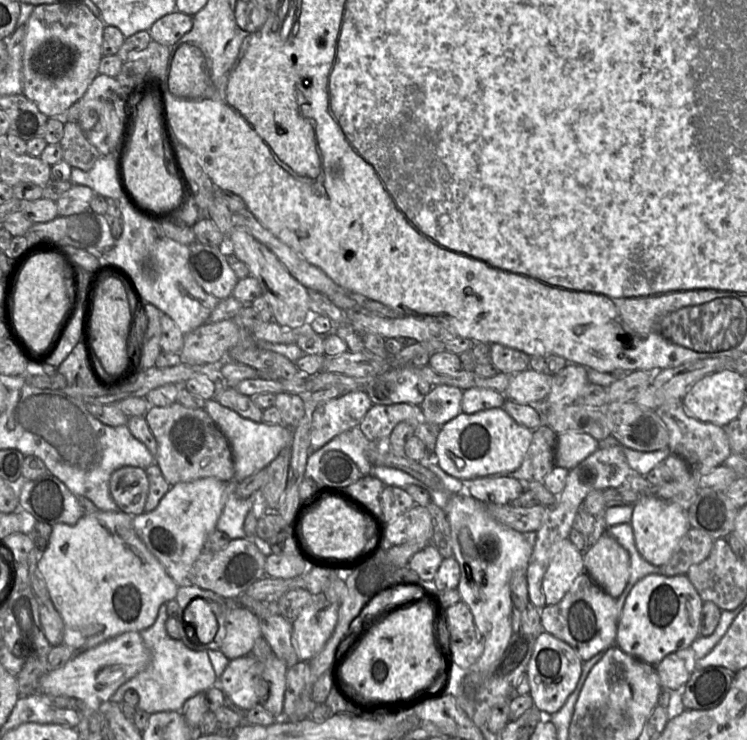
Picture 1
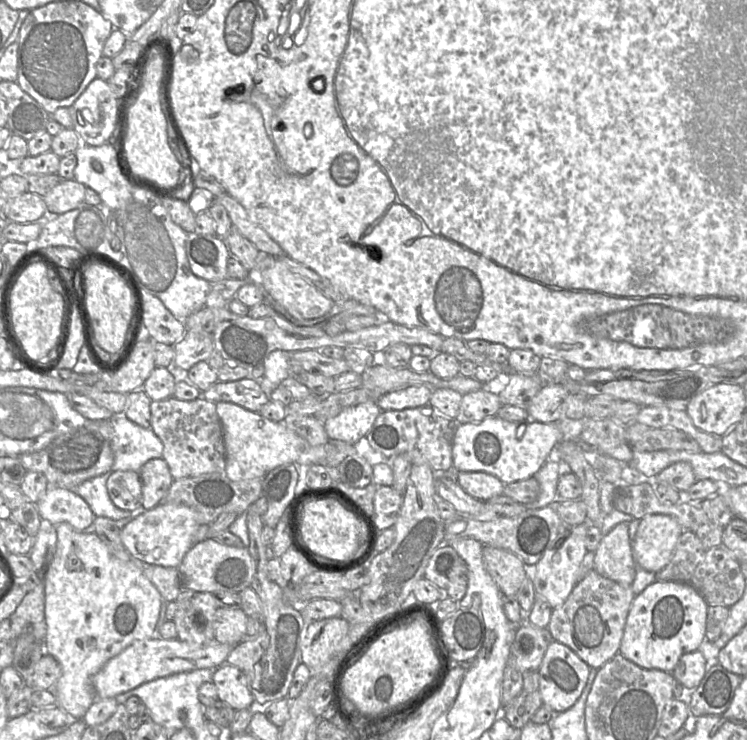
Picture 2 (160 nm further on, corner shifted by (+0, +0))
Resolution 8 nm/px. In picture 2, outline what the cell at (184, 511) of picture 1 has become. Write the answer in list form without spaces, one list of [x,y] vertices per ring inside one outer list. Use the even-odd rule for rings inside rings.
[[[160,503],[156,507],[138,513],[120,532],[127,552],[144,563],[177,568],[184,555],[194,544],[194,535],[200,525],[196,512],[185,505]]]

